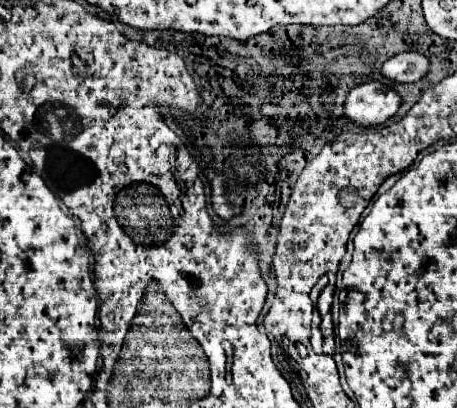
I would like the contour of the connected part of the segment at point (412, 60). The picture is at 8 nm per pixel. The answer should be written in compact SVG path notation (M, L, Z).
M409 51L409 53L399 53L389 61L385 61L381 67L381 75L395 83L415 83L427 73L427 69L429 69L427 57Z

